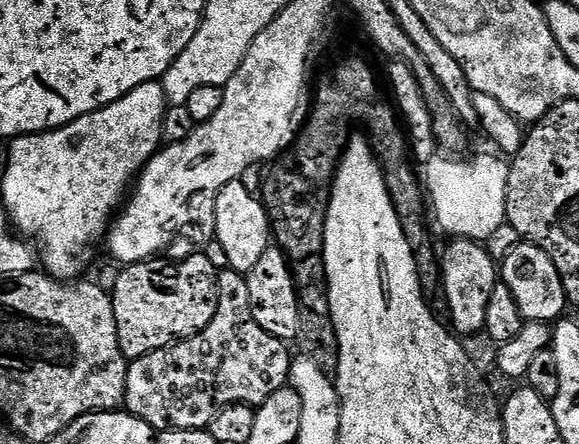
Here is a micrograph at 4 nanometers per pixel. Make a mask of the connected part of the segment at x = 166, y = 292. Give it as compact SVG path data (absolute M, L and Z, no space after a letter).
M204 251L185 261L160 260L164 259L139 261L137 265L121 268L118 283L110 290L114 319L118 323L118 343L129 359L144 357L198 335L218 311L218 270Z

